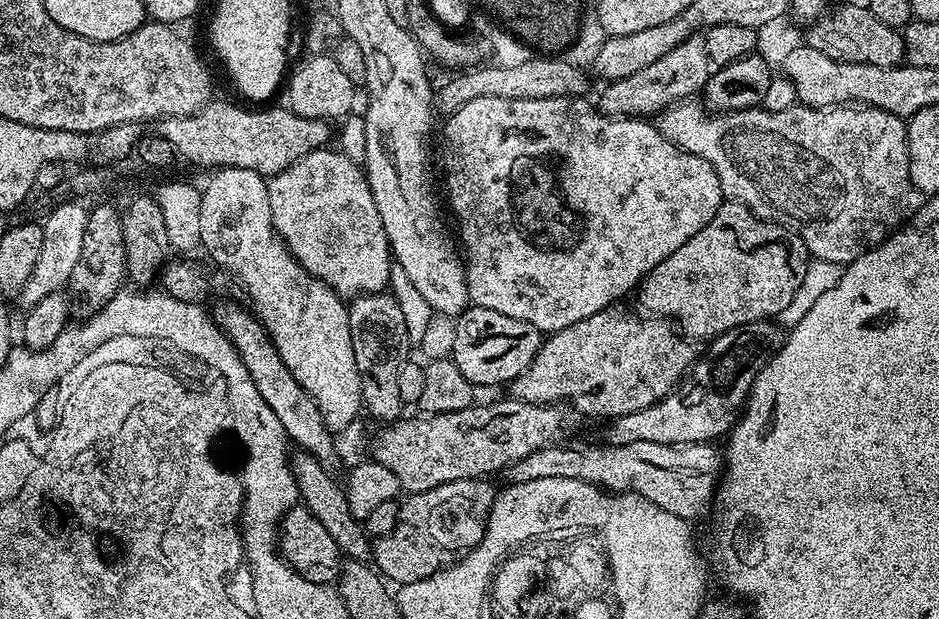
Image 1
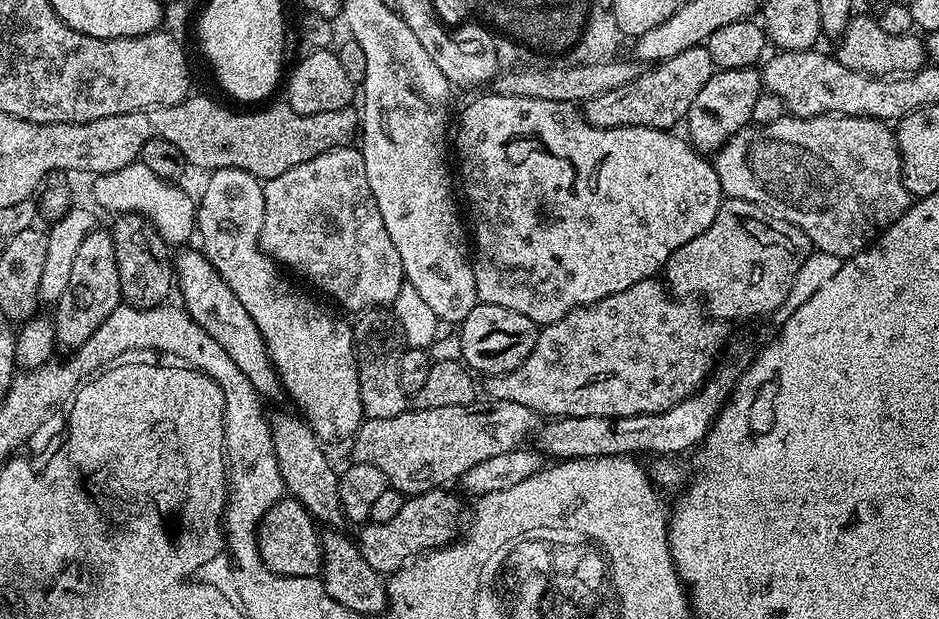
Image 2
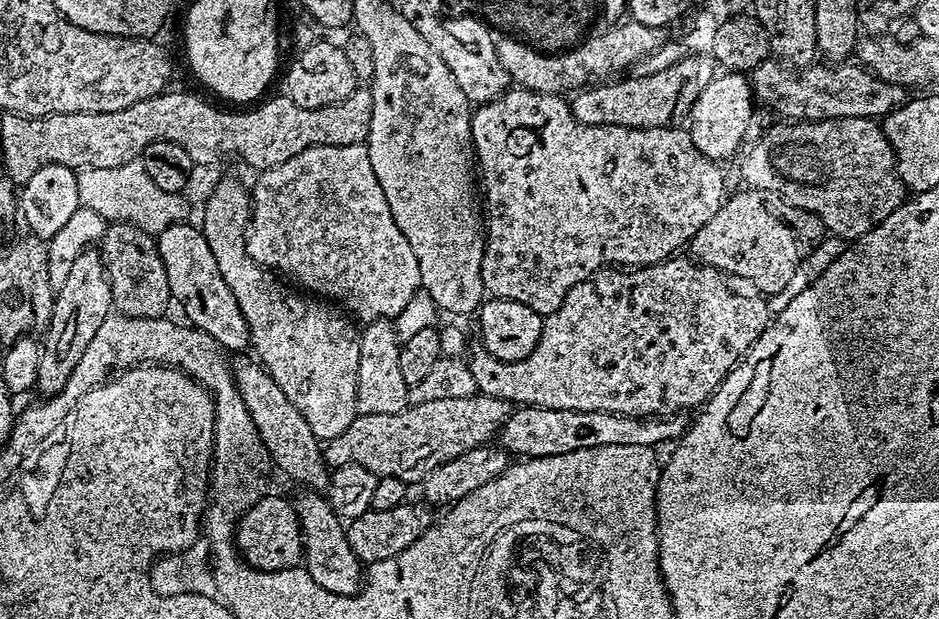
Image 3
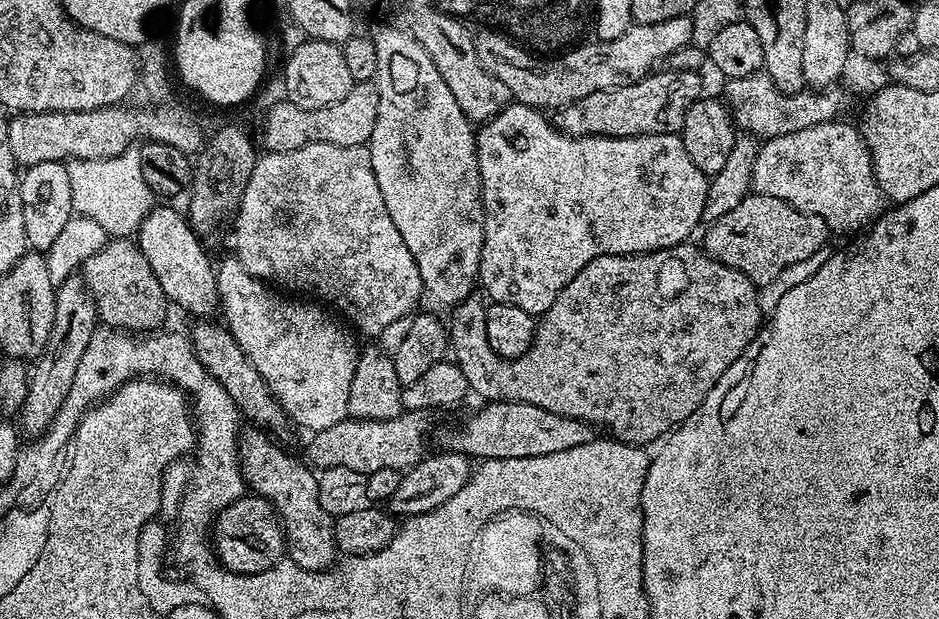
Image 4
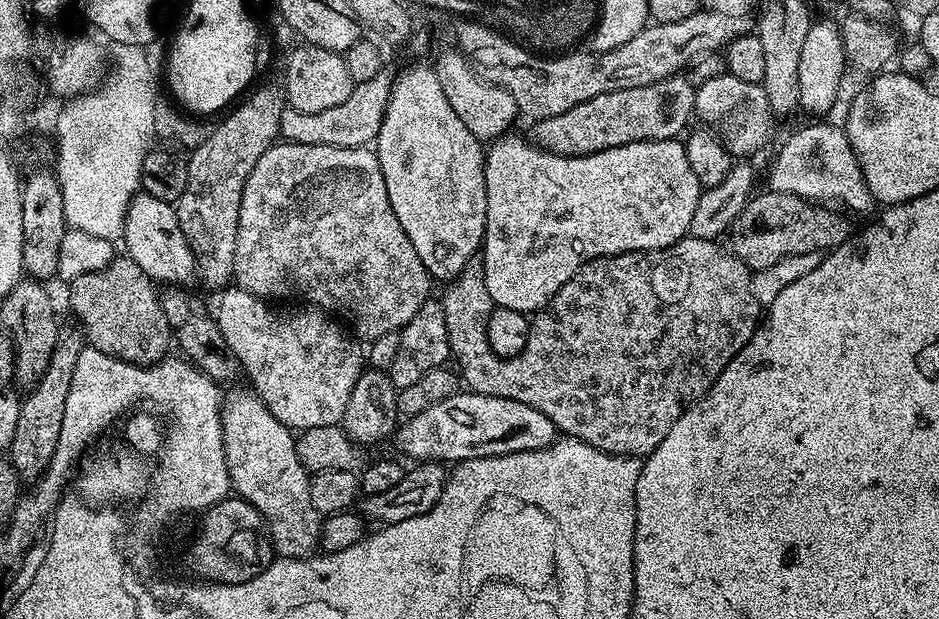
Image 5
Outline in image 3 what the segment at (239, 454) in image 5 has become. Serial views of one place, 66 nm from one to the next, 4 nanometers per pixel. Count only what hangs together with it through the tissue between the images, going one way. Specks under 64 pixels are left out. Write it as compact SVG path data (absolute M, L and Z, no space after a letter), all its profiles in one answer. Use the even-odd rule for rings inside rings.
M304 490L299 493L300 501L295 501L296 516L300 519L300 537L304 543L303 567L308 579L313 580L322 590L330 590L330 594L354 596L360 591L360 559L350 550L345 521L332 513L327 499L319 491Z

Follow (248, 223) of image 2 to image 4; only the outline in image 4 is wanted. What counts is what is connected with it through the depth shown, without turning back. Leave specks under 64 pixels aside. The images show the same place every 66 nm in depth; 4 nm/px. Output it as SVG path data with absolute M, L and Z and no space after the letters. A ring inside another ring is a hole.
M228 254L221 264L219 261L216 268L216 285L220 295L219 311L222 316L224 312L223 323L234 342L242 346L246 358L254 362L254 370L262 374L266 386L270 386L273 396L278 398L289 421L295 427L297 424L300 428L309 428L309 433L315 434L349 419L350 382L354 382L358 347L356 348L355 342L327 316L329 313L319 303L289 298L257 276L250 275L234 254Z

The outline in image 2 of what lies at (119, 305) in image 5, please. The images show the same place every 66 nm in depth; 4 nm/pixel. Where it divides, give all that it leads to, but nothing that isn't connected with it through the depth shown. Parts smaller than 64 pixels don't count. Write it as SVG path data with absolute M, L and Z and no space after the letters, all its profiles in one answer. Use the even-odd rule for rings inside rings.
M121 212L110 225L112 241L114 242L114 258L118 262L118 282L120 295L125 305L133 308L159 308L165 303L168 295L174 292L174 260L168 257L169 241L162 238L156 227L147 218L138 212Z

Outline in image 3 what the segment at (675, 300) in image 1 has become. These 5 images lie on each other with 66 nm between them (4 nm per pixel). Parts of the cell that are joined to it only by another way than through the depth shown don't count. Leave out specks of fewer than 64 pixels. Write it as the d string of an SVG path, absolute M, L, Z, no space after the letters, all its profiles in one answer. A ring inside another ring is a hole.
M740 190L737 196L728 196L721 203L718 214L694 234L690 256L695 263L709 270L728 278L737 276L753 284L761 292L761 297L767 298L778 294L778 290L790 282L790 274L794 274L808 256L810 243L794 225L779 220L763 202L759 195L748 190Z

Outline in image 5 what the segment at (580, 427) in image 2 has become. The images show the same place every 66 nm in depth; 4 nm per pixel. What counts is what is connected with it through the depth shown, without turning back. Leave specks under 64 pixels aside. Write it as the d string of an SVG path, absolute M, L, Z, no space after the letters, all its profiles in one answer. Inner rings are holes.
M471 390L455 392L450 398L442 398L442 402L422 410L422 414L407 417L394 433L397 446L412 459L412 462L459 462L502 454L518 454L548 448L557 438L554 422L550 422L550 418L546 418L542 410L534 410L534 406L526 406L526 402L514 402L514 398L487 396Z

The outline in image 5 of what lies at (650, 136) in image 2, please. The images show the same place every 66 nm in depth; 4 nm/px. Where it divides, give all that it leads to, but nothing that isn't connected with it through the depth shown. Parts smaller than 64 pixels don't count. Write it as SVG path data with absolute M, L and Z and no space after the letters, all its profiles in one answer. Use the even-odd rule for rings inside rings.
M505 134L487 145L484 153L484 177L486 178L486 226L482 245L482 277L483 291L495 307L506 310L518 310L525 314L535 314L548 303L574 278L574 274L582 265L599 256L617 256L623 252L649 252L659 248L669 248L674 242L684 239L690 230L690 221L694 209L698 206L698 198L702 191L690 161L686 159L686 150L679 139L647 140L646 142L630 142L626 146L614 146L610 150L602 150L585 156L559 156L556 152L548 152L537 146L531 139L523 140L520 136Z

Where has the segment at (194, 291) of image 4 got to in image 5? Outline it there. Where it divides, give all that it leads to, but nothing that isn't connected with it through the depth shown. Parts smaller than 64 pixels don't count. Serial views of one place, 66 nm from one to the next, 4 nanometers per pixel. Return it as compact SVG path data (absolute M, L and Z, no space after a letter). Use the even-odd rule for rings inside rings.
M143 190L136 193L126 210L124 219L123 251L151 280L164 286L188 286L191 280L197 279L196 259L182 226L178 226L175 207L166 201L159 201Z

